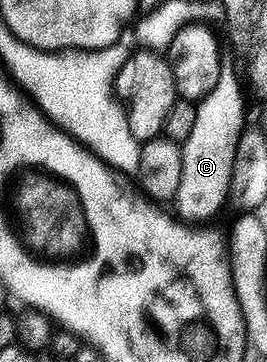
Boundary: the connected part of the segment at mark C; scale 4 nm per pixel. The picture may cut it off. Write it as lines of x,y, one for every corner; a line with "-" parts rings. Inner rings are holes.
221,72
216,87
200,99
190,136
180,147
182,184
178,184
174,207
177,210
175,213
185,223
204,224
207,218
214,217
223,208
224,201
229,201
232,169
237,156
236,144
245,124
240,84
234,75

